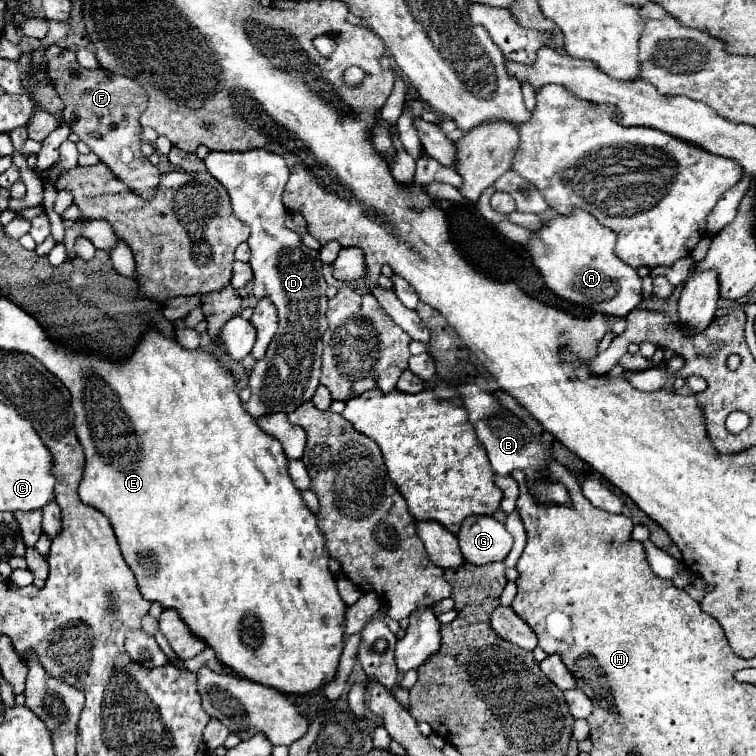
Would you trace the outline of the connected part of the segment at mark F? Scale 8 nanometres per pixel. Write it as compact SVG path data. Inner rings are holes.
M50 45L42 51L44 71L48 73L56 93L64 103L62 119L64 123L84 141L102 163L106 163L118 179L130 185L132 191L150 199L158 185L160 169L154 167L140 151L142 145L142 127L140 115L146 111L148 93L134 79L96 67L84 69L76 63L74 51L60 45Z

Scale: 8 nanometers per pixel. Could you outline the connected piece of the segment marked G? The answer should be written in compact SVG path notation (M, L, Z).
M470 515L462 521L458 543L466 563L488 565L504 561L512 547L512 535L494 517Z

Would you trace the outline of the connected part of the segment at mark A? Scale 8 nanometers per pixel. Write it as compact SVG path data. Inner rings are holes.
M574 211L574 215L554 217L542 231L534 233L528 243L534 265L542 273L546 285L562 299L602 311L614 317L626 317L642 301L642 279L636 269L622 263L616 253L616 235L612 229L600 225L594 215Z

